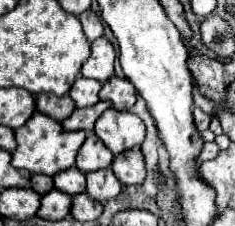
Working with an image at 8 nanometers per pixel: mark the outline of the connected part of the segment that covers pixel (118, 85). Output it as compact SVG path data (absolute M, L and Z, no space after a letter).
M109 78L101 92L99 92L101 100L109 100L113 104L113 108L117 110L127 110L135 104L137 100L137 90L133 88L133 84L127 78Z

